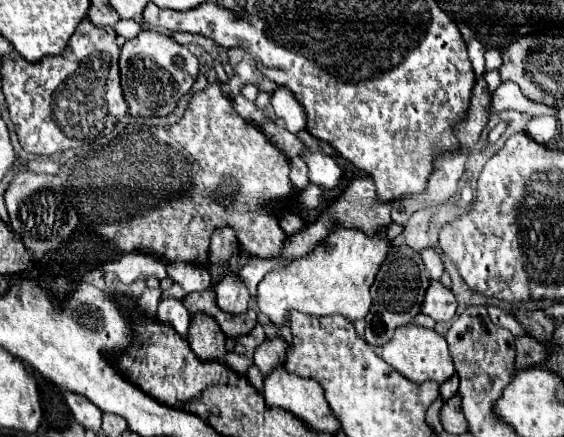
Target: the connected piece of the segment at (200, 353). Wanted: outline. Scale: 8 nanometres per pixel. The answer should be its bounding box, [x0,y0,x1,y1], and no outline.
[186,314,226,360]

